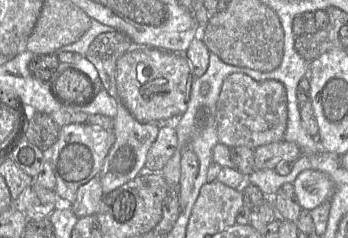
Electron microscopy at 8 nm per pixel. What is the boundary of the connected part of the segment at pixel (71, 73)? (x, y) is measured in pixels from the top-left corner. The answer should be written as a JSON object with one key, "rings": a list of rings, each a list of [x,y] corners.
{"rings":[[[75,68],[62,70],[54,79],[54,86],[58,95],[68,104],[86,104],[95,97],[94,85],[89,77]]]}

